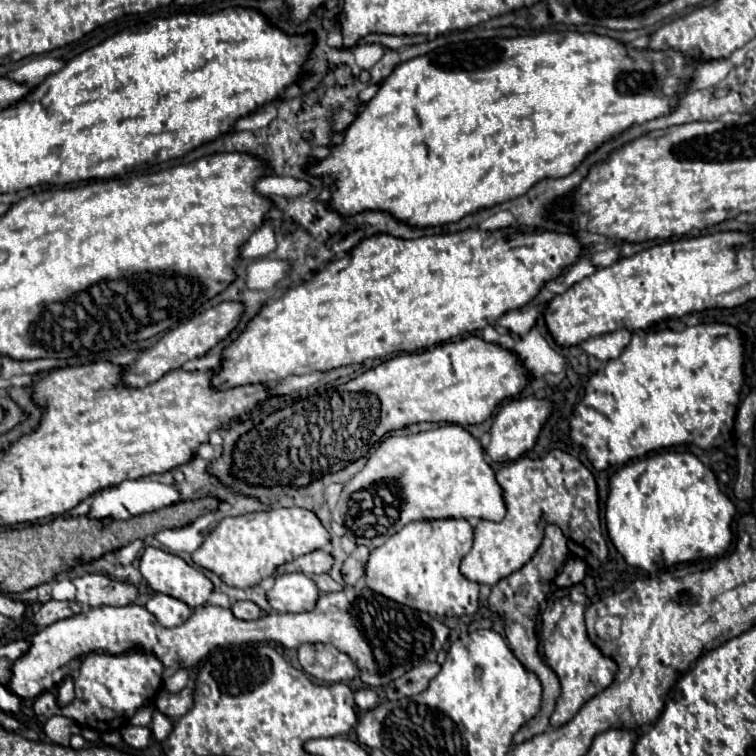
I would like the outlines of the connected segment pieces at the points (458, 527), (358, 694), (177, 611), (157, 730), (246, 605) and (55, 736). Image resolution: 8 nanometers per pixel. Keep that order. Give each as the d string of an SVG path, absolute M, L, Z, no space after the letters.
M442 519L442 521L420 521L408 523L404 529L394 533L384 545L376 547L366 563L366 585L402 605L408 605L418 611L444 615L472 615L478 609L478 583L464 579L458 571L462 557L472 549L472 527L464 519Z
M362 687L354 693L354 701L359 710L367 711L378 705L379 698L373 690Z
M162 593L152 595L150 601L146 603L146 609L150 613L154 613L156 619L160 623L164 623L166 627L176 627L192 615L192 609L184 601L174 599L170 595L162 595Z
M154 711L150 731L152 731L152 737L156 741L164 741L168 737L168 731L172 731L172 721L166 715L160 715L160 711Z
M238 601L232 607L232 613L236 619L244 619L244 621L254 621L260 617L260 607L252 601Z
M52 717L48 719L48 723L44 725L44 733L56 743L56 745L62 745L62 747L68 747L70 745L70 737L74 733L80 731L80 725L68 717Z

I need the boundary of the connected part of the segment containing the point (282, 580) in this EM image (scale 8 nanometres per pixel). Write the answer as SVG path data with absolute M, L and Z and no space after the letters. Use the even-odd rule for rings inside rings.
M304 573L280 575L274 587L266 593L270 607L276 613L300 613L310 611L316 605L320 591L316 583Z

